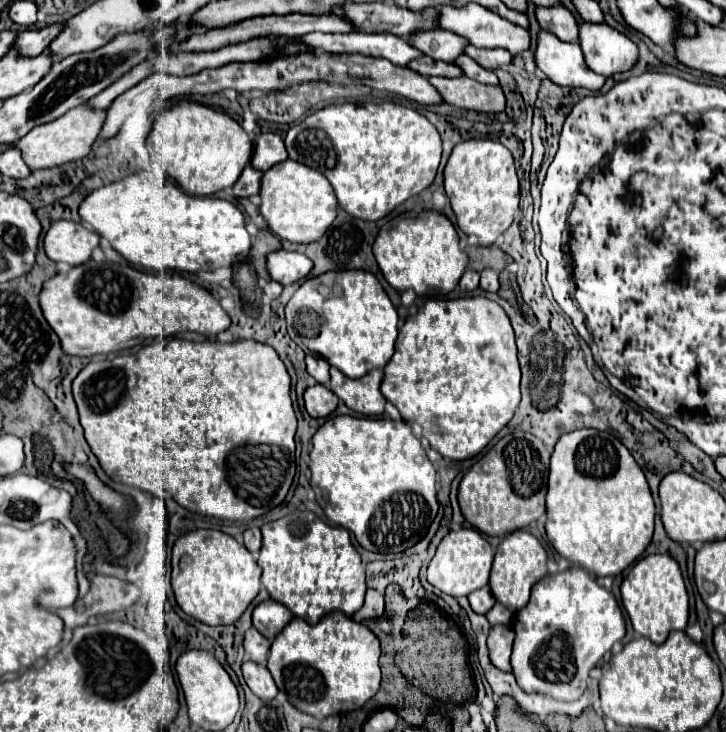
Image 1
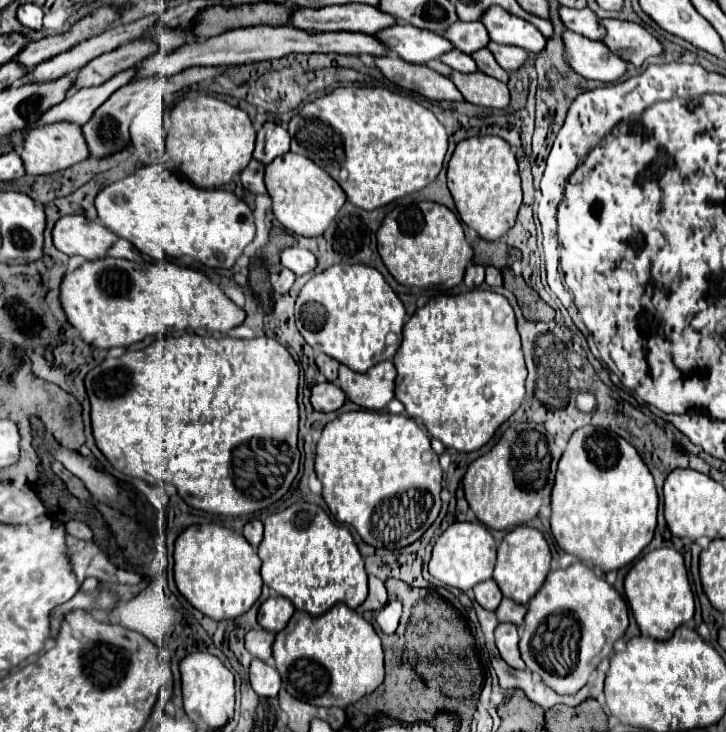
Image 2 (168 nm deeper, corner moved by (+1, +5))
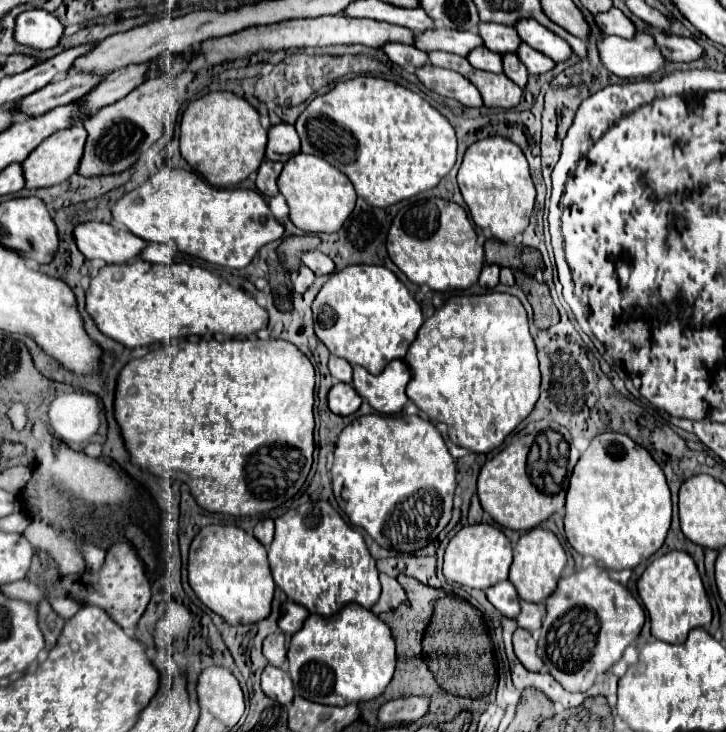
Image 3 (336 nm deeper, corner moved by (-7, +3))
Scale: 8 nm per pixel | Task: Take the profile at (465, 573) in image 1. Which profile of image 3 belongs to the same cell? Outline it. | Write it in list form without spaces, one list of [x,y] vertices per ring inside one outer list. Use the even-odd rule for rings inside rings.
[[[467,524],[451,540],[445,550],[443,576],[461,586],[487,590],[489,586],[507,580],[511,564],[511,544],[507,536],[491,524]]]

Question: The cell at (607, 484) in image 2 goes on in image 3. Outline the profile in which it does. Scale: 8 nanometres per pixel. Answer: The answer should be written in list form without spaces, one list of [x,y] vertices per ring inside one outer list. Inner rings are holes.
[[[597,434],[581,454],[569,480],[565,504],[567,542],[581,556],[593,556],[609,570],[625,570],[655,554],[663,546],[669,526],[671,492],[659,464],[625,434]]]

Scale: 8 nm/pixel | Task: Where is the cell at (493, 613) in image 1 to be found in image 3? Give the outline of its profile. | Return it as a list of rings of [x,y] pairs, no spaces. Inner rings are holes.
[[[521,602],[521,612],[519,612],[519,616],[515,620],[517,620],[517,626],[533,632],[533,630],[541,628],[543,616],[545,616],[545,604],[543,602],[539,602],[539,604]]]

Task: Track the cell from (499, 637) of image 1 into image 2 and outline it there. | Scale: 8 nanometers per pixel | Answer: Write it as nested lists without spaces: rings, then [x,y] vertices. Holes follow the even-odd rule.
[[[499,624],[495,630],[495,644],[499,648],[501,658],[511,668],[525,668],[525,662],[519,656],[519,634],[513,624]]]

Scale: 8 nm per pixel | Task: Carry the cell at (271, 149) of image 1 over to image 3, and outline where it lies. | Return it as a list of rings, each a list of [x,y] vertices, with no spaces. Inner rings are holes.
[[[281,122],[277,126],[269,128],[269,142],[265,156],[273,162],[287,162],[291,156],[299,152],[299,136],[295,132],[295,126]]]

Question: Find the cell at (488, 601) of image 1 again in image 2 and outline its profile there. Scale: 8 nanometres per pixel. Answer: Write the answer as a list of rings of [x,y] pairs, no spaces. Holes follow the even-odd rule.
[[[485,580],[485,582],[477,584],[473,588],[473,592],[475,592],[475,600],[485,610],[497,610],[497,606],[499,606],[499,602],[503,598],[503,594],[501,594],[501,590],[499,590],[499,586],[497,586],[495,580]]]

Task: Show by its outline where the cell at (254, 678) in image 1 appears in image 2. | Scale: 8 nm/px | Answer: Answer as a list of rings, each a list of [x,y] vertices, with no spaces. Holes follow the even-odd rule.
[[[253,658],[249,674],[251,674],[251,686],[253,686],[253,690],[259,696],[271,698],[271,696],[279,694],[281,676],[279,676],[279,672],[273,666],[269,666],[267,662],[261,662],[261,660]]]

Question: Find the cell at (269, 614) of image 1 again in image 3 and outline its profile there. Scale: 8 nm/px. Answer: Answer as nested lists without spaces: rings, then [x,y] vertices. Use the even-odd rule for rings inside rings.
[[[287,600],[281,604],[281,616],[279,616],[279,628],[283,634],[291,636],[295,634],[301,626],[303,626],[303,620],[309,616],[309,612],[305,610],[303,612],[303,606],[293,602],[293,600]]]

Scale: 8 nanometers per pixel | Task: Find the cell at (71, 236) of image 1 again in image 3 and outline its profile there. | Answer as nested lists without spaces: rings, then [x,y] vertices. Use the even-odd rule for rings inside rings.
[[[83,222],[75,226],[73,234],[77,248],[85,258],[101,258],[107,264],[131,262],[145,248],[141,238],[103,222]]]

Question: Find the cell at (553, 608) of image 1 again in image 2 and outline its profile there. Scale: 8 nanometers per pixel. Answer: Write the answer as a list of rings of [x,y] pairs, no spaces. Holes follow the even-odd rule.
[[[575,562],[565,570],[551,570],[541,590],[531,598],[529,612],[525,616],[525,630],[521,634],[519,650],[521,658],[531,672],[537,672],[541,680],[557,694],[575,694],[581,690],[599,662],[613,652],[615,640],[619,640],[629,626],[629,608],[621,594],[607,584],[607,580],[583,562]]]

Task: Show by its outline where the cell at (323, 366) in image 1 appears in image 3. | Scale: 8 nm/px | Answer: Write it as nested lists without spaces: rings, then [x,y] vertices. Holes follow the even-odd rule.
[[[331,356],[329,358],[329,372],[335,380],[339,382],[351,382],[351,364],[343,358],[337,358],[337,356]]]

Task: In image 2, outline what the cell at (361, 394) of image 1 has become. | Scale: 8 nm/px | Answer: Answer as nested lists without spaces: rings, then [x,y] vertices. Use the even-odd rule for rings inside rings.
[[[385,360],[371,370],[359,374],[349,370],[347,366],[339,368],[339,386],[347,394],[349,400],[367,408],[367,410],[383,410],[391,398],[395,396],[395,376],[397,370],[393,362]]]

